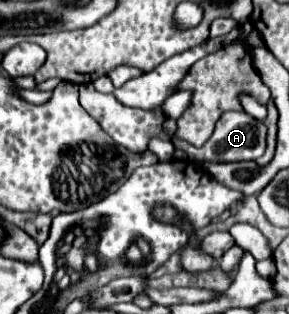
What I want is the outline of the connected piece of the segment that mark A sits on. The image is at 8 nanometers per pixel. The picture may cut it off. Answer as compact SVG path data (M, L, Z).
M224 112L216 122L216 130L212 138L204 144L204 148L194 148L192 158L198 162L238 162L238 160L256 160L266 150L266 126L264 122L252 118L246 112Z

